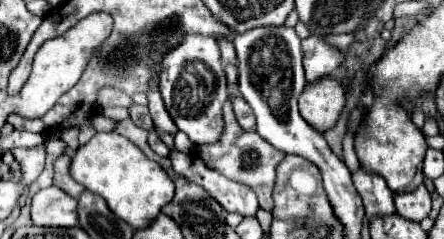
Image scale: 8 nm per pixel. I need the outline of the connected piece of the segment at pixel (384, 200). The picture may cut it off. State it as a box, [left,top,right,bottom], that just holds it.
[352,169,396,219]

